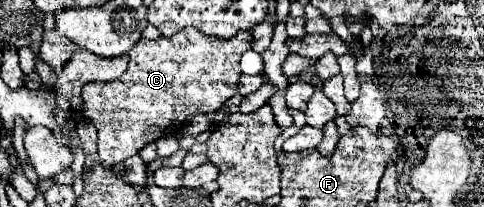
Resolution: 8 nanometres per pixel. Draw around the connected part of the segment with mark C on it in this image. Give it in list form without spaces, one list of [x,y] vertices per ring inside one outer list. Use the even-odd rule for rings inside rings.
[[[188,26],[174,36],[166,38],[160,36],[158,40],[146,40],[142,38],[130,50],[130,62],[128,70],[110,82],[90,82],[82,88],[82,108],[80,116],[88,122],[92,122],[98,130],[98,156],[100,164],[104,168],[110,168],[142,150],[144,144],[156,142],[166,134],[174,134],[176,130],[182,128],[192,116],[196,114],[206,114],[206,112],[216,112],[220,106],[238,92],[238,80],[242,76],[240,72],[240,56],[244,50],[252,48],[252,34],[238,32],[236,36],[222,40],[222,38],[212,38],[196,28]]]

